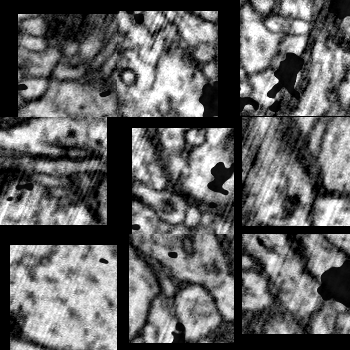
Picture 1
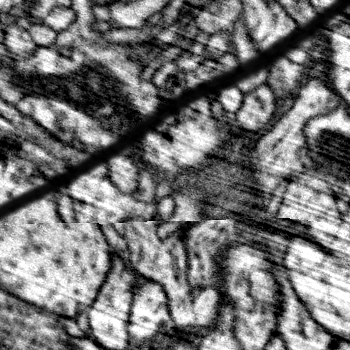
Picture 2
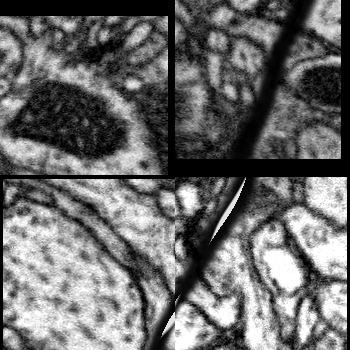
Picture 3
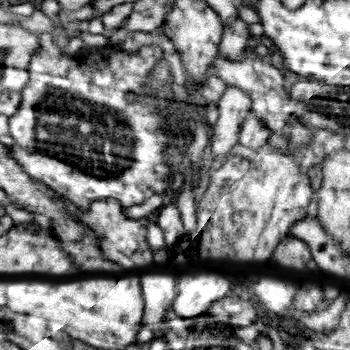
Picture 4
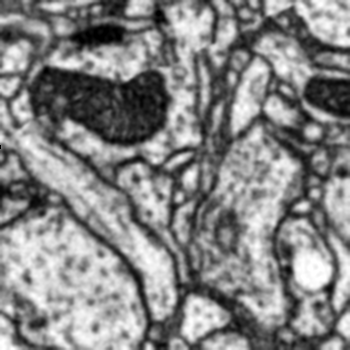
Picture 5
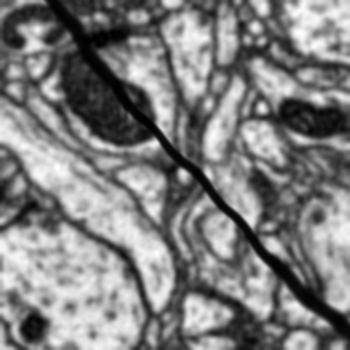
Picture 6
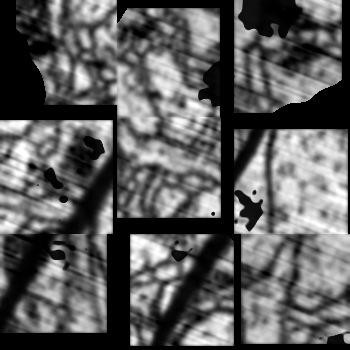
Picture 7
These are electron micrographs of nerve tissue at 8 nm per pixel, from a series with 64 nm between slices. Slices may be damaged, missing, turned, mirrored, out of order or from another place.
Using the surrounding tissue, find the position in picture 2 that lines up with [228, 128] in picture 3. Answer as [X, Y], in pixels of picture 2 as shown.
[202, 142]

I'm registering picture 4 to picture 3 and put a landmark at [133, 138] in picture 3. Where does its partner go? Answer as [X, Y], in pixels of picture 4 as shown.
[134, 157]

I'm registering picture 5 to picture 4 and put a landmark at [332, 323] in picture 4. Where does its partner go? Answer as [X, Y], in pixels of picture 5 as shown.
[334, 348]

